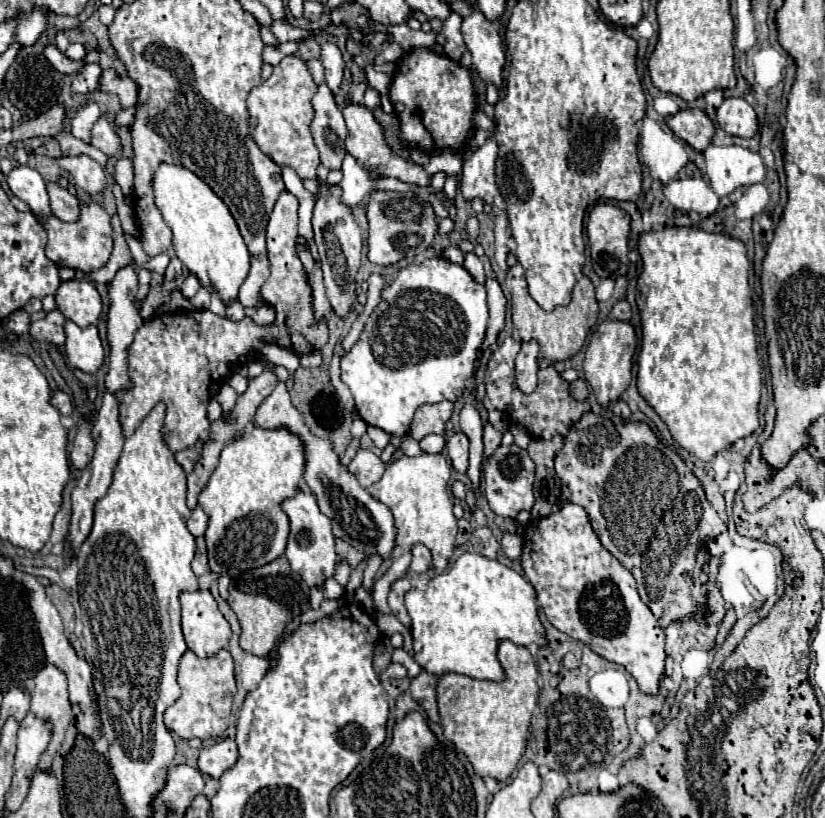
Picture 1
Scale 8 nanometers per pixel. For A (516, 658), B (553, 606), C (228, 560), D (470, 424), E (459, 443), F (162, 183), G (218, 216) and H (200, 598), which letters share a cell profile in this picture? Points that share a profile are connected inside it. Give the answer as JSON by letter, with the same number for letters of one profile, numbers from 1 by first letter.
{"A":1,"B":2,"C":3,"D":4,"E":5,"F":6,"G":6,"H":7}

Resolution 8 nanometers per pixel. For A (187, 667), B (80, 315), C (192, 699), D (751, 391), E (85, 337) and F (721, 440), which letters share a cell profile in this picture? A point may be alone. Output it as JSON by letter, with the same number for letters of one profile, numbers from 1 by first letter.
{"A":1,"B":2,"C":1,"D":3,"E":4,"F":3}

